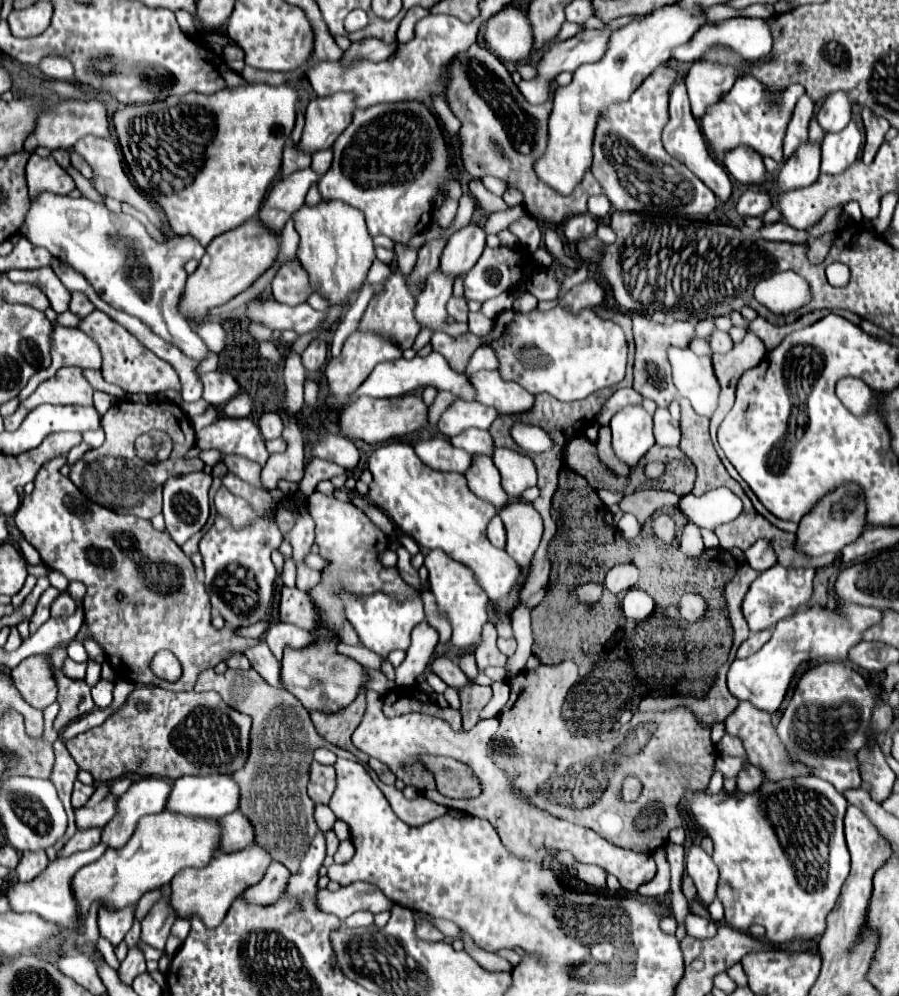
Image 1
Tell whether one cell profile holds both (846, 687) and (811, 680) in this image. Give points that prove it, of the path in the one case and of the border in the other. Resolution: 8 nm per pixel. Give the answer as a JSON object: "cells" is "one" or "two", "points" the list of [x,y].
{"cells":"one","points":[[836,696]]}

